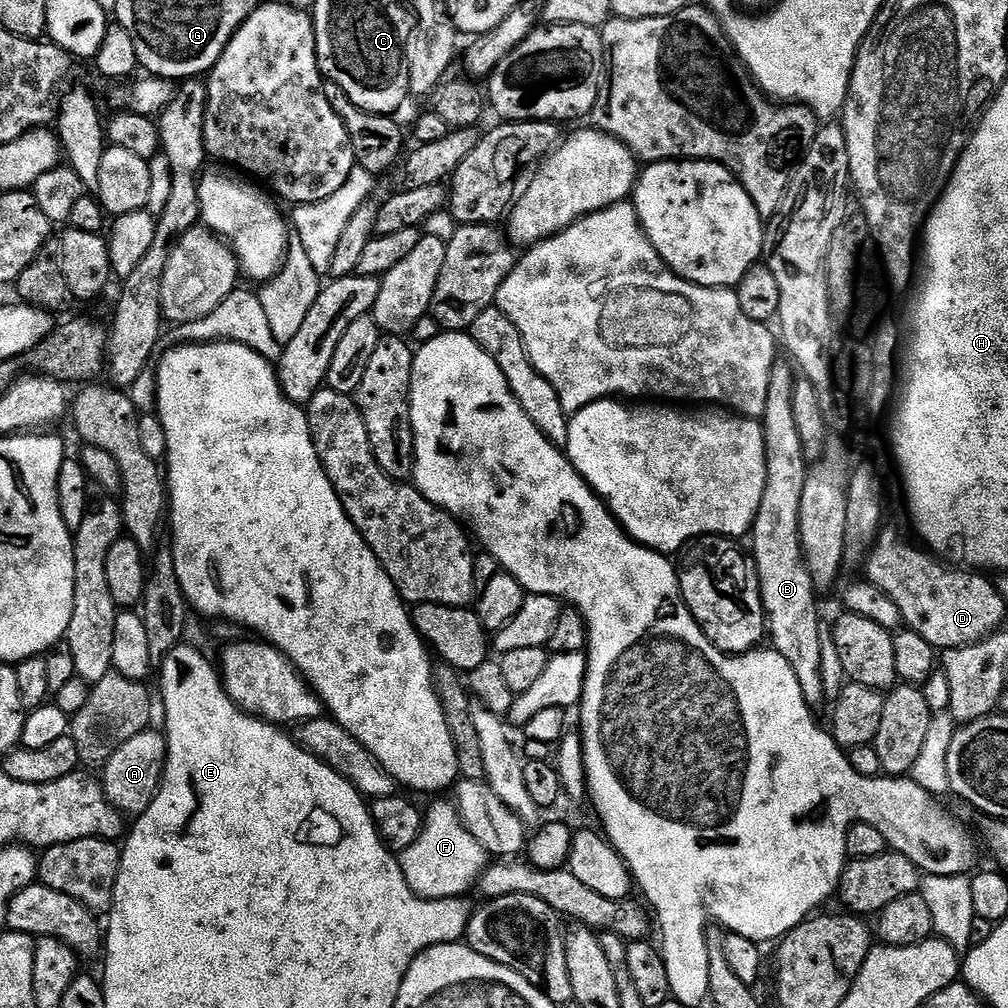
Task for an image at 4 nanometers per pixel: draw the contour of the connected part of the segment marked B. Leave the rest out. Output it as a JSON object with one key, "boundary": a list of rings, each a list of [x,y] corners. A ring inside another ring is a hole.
{"boundary":[[[777,362],[772,367],[772,381],[762,417],[766,442],[766,490],[762,494],[762,506],[758,506],[756,523],[752,525],[750,533],[751,555],[754,557],[756,576],[760,580],[760,597],[764,603],[766,632],[771,647],[782,654],[782,658],[790,662],[794,674],[798,674],[798,686],[802,686],[808,707],[819,710],[826,702],[822,639],[819,637],[822,615],[816,609],[818,590],[812,585],[810,570],[804,564],[804,550],[800,545],[802,490],[806,486],[810,462],[804,456],[798,422],[794,418],[797,377],[792,376],[793,369],[789,368],[784,362]]]}

